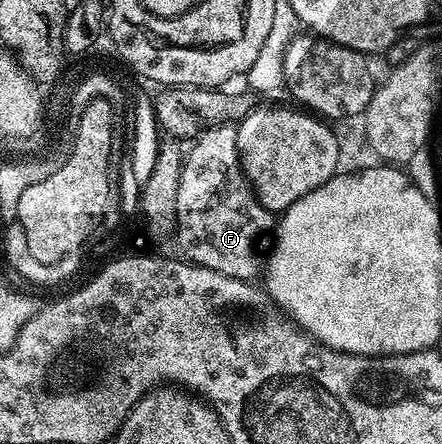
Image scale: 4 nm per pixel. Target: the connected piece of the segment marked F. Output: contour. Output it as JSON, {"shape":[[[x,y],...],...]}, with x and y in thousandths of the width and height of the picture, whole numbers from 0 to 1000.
{"shape":[[[529,279],[482,282],[462,291],[430,320],[414,356],[410,412],[400,419],[400,466],[396,468],[396,520],[391,543],[405,550],[403,577],[434,597],[518,619],[527,628],[575,635],[590,615],[590,579],[577,563],[577,550],[593,525],[624,514],[624,482],[611,480],[579,444],[568,410],[550,390],[536,340],[536,288]]]}

